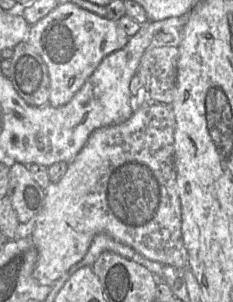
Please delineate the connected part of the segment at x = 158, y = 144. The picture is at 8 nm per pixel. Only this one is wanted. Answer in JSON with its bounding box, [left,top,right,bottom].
[31,103,188,286]

